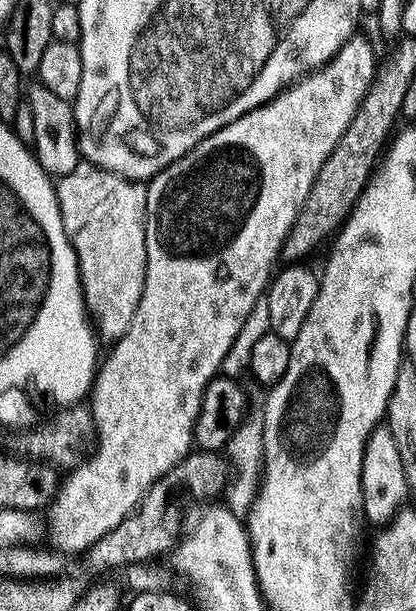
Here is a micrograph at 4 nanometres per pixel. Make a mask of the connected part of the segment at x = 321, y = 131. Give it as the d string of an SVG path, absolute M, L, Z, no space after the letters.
M355 36L338 49L337 54L329 62L319 65L313 72L299 77L295 86L287 85L281 92L273 95L269 100L241 114L235 122L222 126L214 134L209 134L189 150L183 158L163 165L158 175L146 186L146 277L142 279L142 295L134 313L134 319L125 334L113 343L114 351L105 355L104 361L97 367L94 385L88 395L90 414L94 417L94 430L98 433L98 451L87 462L82 462L70 475L61 479L56 493L53 495L50 506L50 538L55 547L61 551L85 551L94 539L108 532L120 524L129 514L133 514L138 503L146 496L147 490L155 482L165 479L167 472L178 465L187 454L191 453L194 440L194 422L202 407L202 394L206 386L222 369L224 356L232 348L242 326L242 319L252 312L252 308L265 295L272 275L275 273L274 261L282 250L282 245L287 245L290 229L298 218L298 210L308 196L324 160L336 148L340 136L354 119L362 97L370 88L376 73L374 62L374 46L366 38Z

